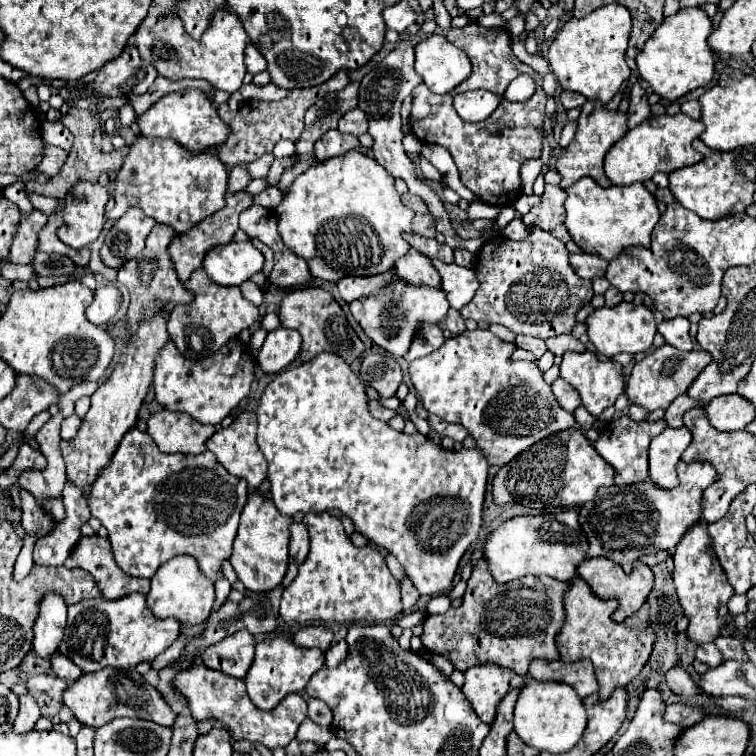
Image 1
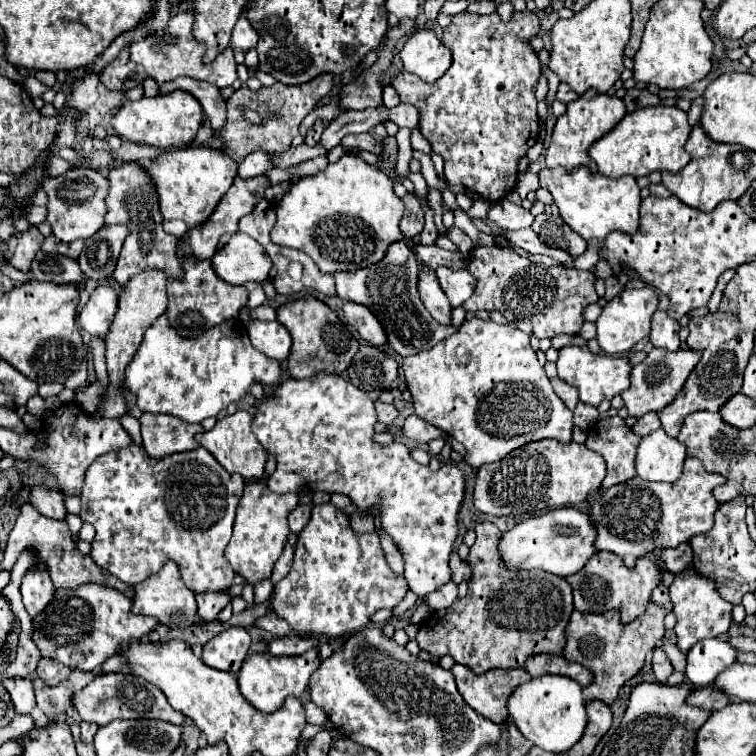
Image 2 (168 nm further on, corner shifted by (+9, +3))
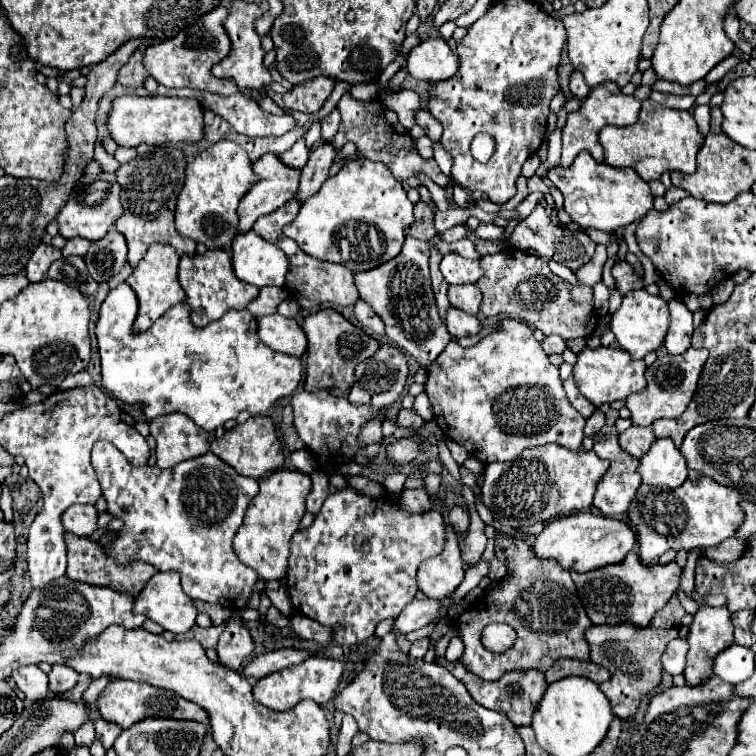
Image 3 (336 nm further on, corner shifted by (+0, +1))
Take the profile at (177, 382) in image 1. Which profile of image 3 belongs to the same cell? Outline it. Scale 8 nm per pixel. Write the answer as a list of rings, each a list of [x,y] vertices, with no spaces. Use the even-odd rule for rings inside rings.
[[[127,283],[111,289],[101,303],[95,335],[101,355],[103,387],[123,403],[141,403],[147,419],[181,411],[201,429],[215,431],[225,421],[235,419],[239,411],[245,409],[251,415],[265,413],[277,399],[297,389],[301,381],[301,361],[297,357],[283,355],[265,347],[257,337],[257,319],[247,309],[229,311],[221,321],[197,329],[189,321],[189,307],[185,303],[179,303],[171,307],[163,317],[159,317],[157,325],[153,327],[153,335],[149,331],[133,335],[131,327],[135,321],[135,299],[137,297]]]

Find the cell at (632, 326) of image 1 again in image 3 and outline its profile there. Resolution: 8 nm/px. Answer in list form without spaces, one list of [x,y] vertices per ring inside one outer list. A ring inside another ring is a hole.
[[[645,289],[629,291],[623,297],[621,307],[611,317],[611,331],[615,333],[615,339],[619,347],[623,347],[633,359],[643,359],[649,351],[655,351],[667,333],[669,325],[669,313],[667,313],[667,301],[659,295],[649,295]]]

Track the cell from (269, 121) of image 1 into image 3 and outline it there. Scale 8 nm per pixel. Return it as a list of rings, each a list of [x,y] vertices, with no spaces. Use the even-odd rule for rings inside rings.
[[[315,77],[311,81],[305,81],[303,85],[295,85],[285,95],[275,95],[275,103],[285,109],[297,109],[307,115],[317,113],[323,103],[329,99],[329,95],[335,89],[335,81],[331,77]]]

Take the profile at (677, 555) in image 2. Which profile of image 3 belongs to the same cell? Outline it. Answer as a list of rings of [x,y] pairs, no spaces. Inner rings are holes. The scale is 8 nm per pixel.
[[[729,537],[727,541],[723,541],[723,545],[717,545],[715,549],[701,549],[701,555],[711,559],[711,561],[735,561],[741,557],[741,553],[745,551],[747,543],[739,537]]]

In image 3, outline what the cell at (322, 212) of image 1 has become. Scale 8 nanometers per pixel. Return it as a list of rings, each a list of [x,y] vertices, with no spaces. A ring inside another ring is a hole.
[[[349,159],[335,177],[301,203],[299,215],[283,227],[283,233],[311,257],[341,263],[349,271],[369,271],[399,255],[405,227],[413,223],[413,203],[393,173],[371,159]]]

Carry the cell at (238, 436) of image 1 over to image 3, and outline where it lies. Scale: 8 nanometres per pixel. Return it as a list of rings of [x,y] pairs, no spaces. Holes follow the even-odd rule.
[[[267,415],[249,417],[245,423],[235,425],[233,429],[225,431],[219,439],[211,441],[211,451],[217,457],[221,457],[225,463],[229,463],[237,473],[253,477],[253,479],[261,479],[261,477],[267,477],[271,473],[279,471],[283,465],[283,459],[285,459],[279,437],[273,427],[273,421]]]

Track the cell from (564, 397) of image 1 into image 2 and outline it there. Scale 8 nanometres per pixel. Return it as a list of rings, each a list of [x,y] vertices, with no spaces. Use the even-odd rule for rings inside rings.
[[[558,377],[552,379],[552,387],[554,387],[556,395],[566,403],[566,407],[574,411],[576,405],[578,405],[578,391],[576,391],[576,387],[568,385],[566,381],[562,381],[562,379],[558,379]]]

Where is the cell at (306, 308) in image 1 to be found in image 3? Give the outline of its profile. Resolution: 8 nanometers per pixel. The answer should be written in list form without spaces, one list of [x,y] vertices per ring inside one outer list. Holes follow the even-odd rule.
[[[321,309],[311,313],[301,323],[309,347],[307,347],[307,365],[305,365],[305,389],[315,391],[321,387],[333,389],[347,389],[353,385],[353,371],[357,363],[371,357],[379,349],[379,341],[369,337],[363,329],[349,323],[341,313],[335,309]]]

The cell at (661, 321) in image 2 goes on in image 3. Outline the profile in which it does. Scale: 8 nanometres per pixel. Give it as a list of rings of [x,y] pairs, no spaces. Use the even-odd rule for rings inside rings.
[[[671,299],[669,305],[669,331],[665,337],[665,347],[671,355],[681,355],[691,347],[693,335],[693,313],[685,307],[685,303]]]

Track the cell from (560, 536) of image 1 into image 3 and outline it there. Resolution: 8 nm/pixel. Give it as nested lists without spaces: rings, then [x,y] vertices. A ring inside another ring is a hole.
[[[575,513],[571,517],[559,517],[549,521],[539,535],[535,535],[533,551],[539,559],[555,559],[563,569],[587,573],[611,563],[619,563],[635,545],[635,533],[623,521],[595,515],[595,513]]]

